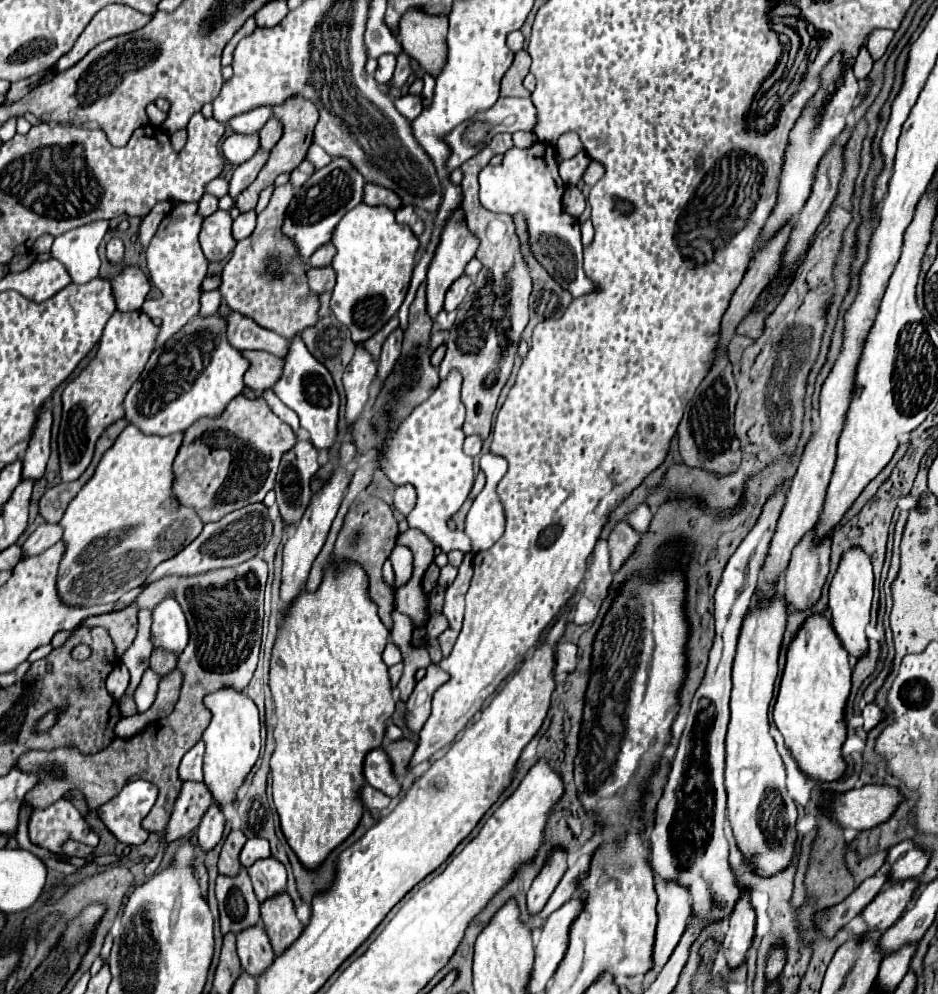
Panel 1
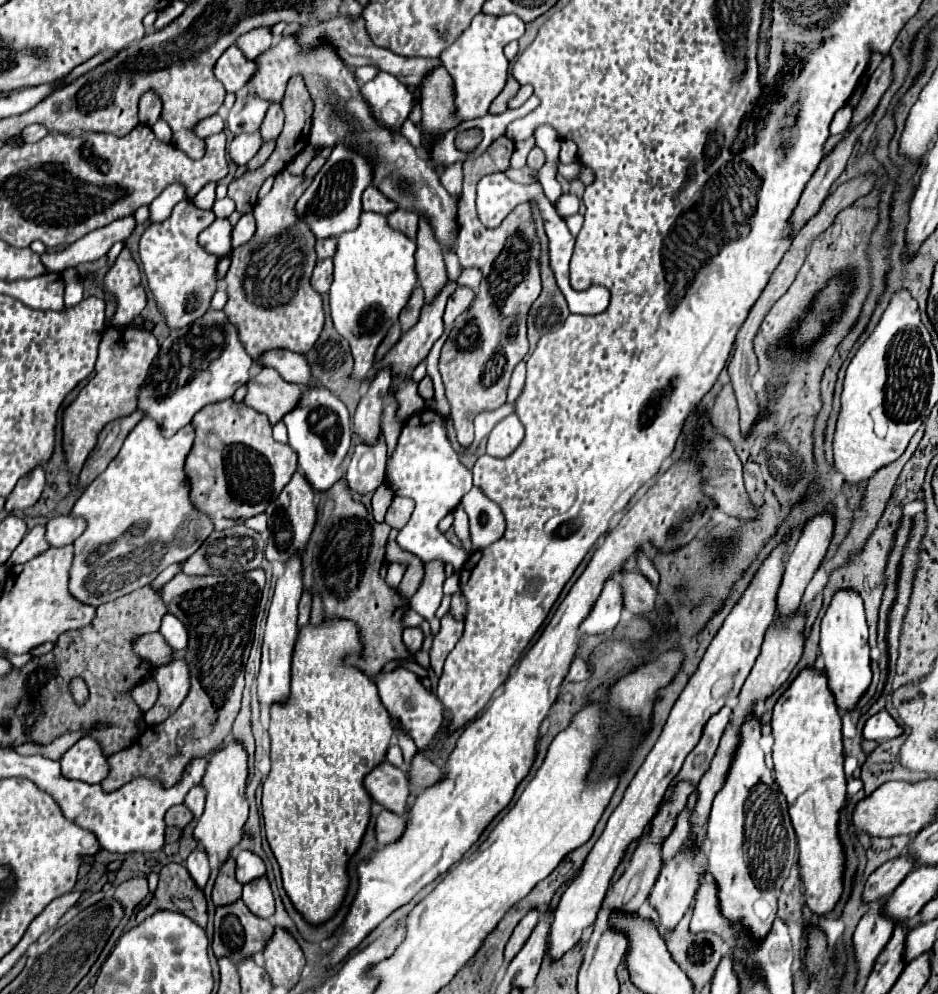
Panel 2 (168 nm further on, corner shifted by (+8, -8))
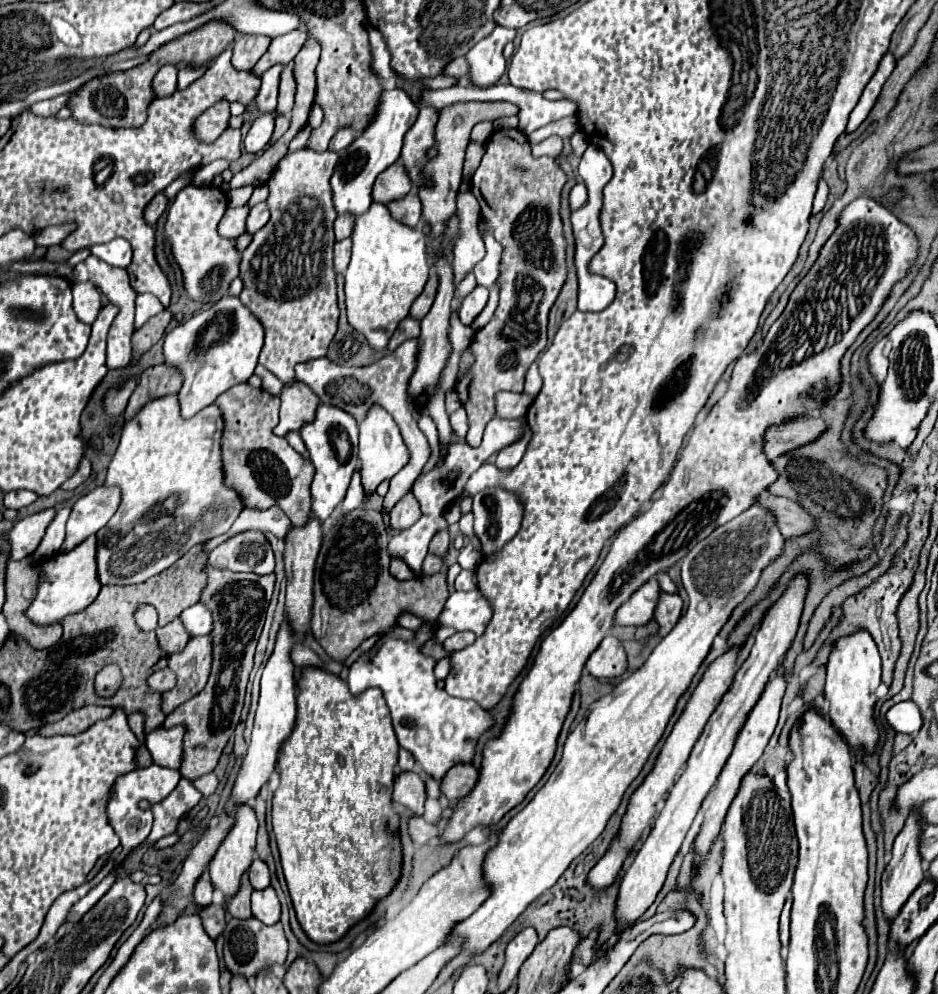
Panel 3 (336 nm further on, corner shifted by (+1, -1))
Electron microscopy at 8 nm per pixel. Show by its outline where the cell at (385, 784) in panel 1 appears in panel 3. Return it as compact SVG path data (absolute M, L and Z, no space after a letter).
M413 771L397 773L393 783L393 801L411 809L415 815L423 815L425 803L425 783Z

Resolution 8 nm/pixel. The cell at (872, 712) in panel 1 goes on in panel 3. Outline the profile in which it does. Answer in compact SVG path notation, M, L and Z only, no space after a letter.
M901 701L887 711L887 723L899 733L915 733L921 729L921 713L913 701Z

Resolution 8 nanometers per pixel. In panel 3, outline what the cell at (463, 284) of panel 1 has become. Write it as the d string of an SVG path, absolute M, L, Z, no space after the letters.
M477 285L477 287L463 299L463 303L461 303L461 309L459 309L459 319L461 319L461 323L469 325L469 323L481 313L481 309L485 307L487 297L489 297L489 291L487 291L485 287Z

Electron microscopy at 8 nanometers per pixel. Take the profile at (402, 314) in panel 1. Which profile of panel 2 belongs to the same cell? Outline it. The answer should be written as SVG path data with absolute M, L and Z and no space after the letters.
M382 436L374 446L358 444L346 472L348 488L358 494L374 492L384 482L384 464L386 464L386 444Z

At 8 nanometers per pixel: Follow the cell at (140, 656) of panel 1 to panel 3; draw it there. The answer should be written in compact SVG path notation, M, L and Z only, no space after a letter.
M95 535L85 539L81 545L77 545L71 551L57 553L49 559L45 559L39 567L39 581L37 581L37 595L33 603L25 609L25 617L35 625L53 625L59 623L63 617L79 613L87 609L93 599L97 597L101 585L97 581L97 569L95 569Z

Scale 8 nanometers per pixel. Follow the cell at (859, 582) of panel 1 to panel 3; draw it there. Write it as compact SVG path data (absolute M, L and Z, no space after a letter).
M857 629L851 635L839 637L833 643L829 661L827 661L827 683L825 697L829 699L829 719L845 735L851 747L861 747L863 751L873 751L879 739L877 725L873 721L873 705L877 701L875 689L881 681L881 657L871 633Z

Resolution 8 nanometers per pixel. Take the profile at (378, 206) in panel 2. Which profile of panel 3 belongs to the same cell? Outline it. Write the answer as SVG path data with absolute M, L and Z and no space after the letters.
M393 163L389 169L377 175L377 181L373 185L373 201L375 203L389 203L397 201L399 197L405 197L411 191L411 179L401 163Z

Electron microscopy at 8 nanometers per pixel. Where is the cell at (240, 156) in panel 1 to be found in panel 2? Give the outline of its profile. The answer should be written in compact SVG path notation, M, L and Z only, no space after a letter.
M258 130L250 132L250 134L240 134L230 144L230 158L238 166L244 166L244 164L248 164L250 158L254 158L254 154L260 150L260 146L262 146L262 136Z

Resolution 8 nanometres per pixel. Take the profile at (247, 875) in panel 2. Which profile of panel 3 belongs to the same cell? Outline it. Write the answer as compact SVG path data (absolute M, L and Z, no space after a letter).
M261 859L253 861L253 865L249 867L249 881L253 889L265 889L269 885L269 867L265 865L265 861Z

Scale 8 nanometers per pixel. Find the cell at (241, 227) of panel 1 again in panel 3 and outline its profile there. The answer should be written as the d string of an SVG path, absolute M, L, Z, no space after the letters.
M259 203L251 209L249 217L247 217L247 233L255 235L261 227L265 227L265 223L269 221L269 209L267 203Z

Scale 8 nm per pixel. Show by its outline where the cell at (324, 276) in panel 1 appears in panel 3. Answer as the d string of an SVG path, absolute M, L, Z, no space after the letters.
M347 237L347 239L335 243L333 265L335 265L335 273L337 273L337 275L341 275L341 273L347 269L349 259L351 259L351 237Z

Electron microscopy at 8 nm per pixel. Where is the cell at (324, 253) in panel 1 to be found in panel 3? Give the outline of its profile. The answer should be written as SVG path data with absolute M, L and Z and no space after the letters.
M341 215L341 217L337 217L335 219L335 239L337 241L341 241L341 239L345 239L345 237L349 237L351 235L351 231L353 231L353 217L351 215Z

